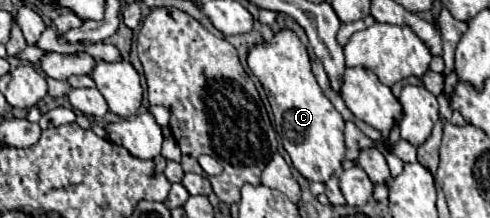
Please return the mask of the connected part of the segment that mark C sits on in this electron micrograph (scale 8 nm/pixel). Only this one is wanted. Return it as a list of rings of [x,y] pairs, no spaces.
[[[282,28],[272,40],[250,46],[248,66],[264,86],[274,114],[276,132],[284,150],[292,158],[294,168],[306,180],[316,182],[326,182],[332,174],[340,172],[344,160],[344,118],[320,90],[316,76],[312,74],[310,56],[298,34],[290,28]]]

